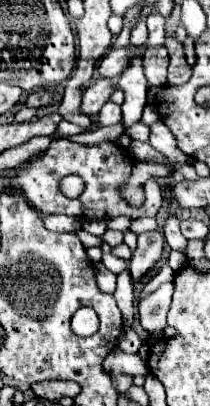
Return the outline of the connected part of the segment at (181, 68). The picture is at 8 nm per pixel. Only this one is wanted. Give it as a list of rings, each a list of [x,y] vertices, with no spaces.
[[[168,35],[166,37],[166,47],[170,51],[170,67],[168,67],[168,85],[182,85],[190,79],[192,69],[186,63],[186,59],[182,57],[182,43],[174,37]]]

